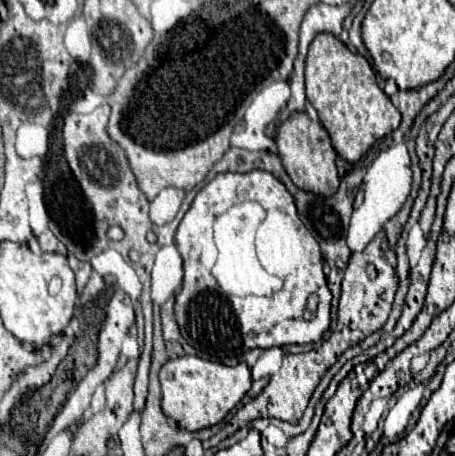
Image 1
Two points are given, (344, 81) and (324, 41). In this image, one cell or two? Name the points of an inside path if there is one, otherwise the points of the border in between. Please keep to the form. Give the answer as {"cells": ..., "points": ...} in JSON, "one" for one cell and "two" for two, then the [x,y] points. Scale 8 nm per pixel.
{"cells":"one","points":[[337,68]]}

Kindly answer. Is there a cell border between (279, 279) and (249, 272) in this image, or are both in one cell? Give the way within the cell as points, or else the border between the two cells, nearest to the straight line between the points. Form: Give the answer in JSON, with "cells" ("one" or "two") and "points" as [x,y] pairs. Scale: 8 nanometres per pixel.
{"cells":"one","points":[[264,279]]}

